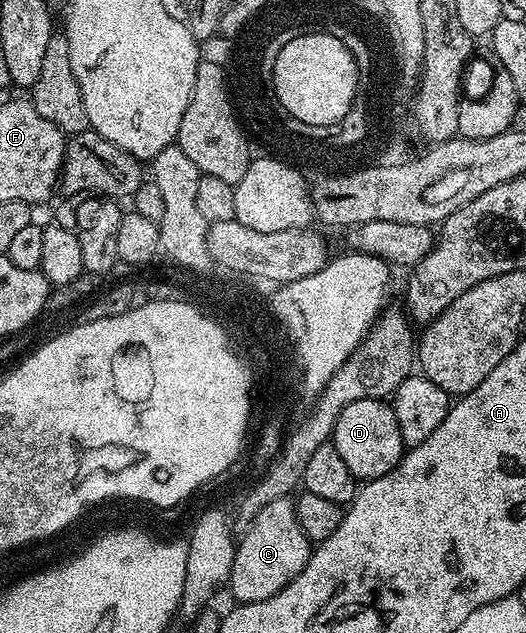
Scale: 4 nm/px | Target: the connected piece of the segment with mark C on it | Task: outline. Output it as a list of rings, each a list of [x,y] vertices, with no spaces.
[[[290,497],[272,499],[266,507],[260,507],[260,515],[256,515],[256,519],[252,519],[250,526],[241,534],[234,550],[228,586],[228,593],[235,597],[235,602],[256,603],[260,599],[268,599],[288,587],[288,583],[304,571],[312,543],[304,535],[294,507],[295,502]]]

